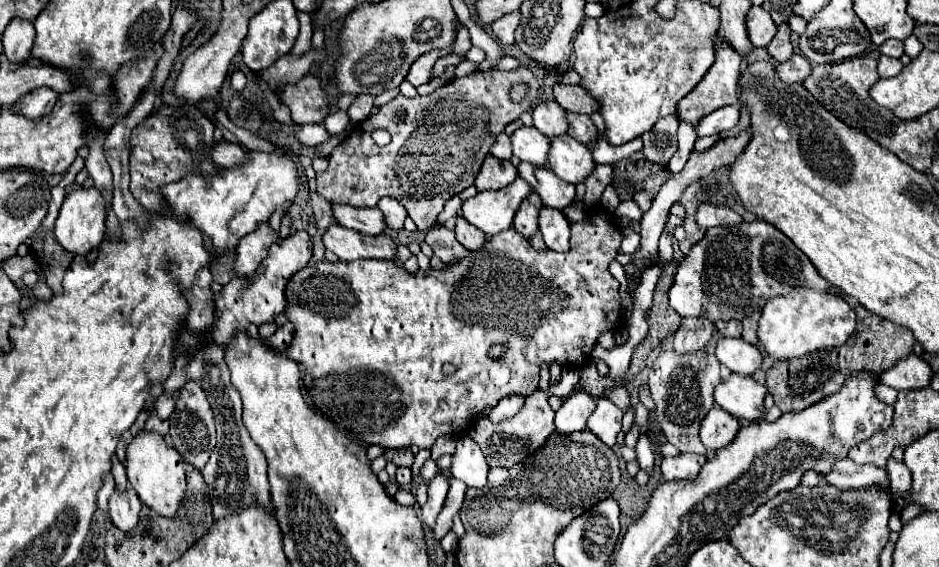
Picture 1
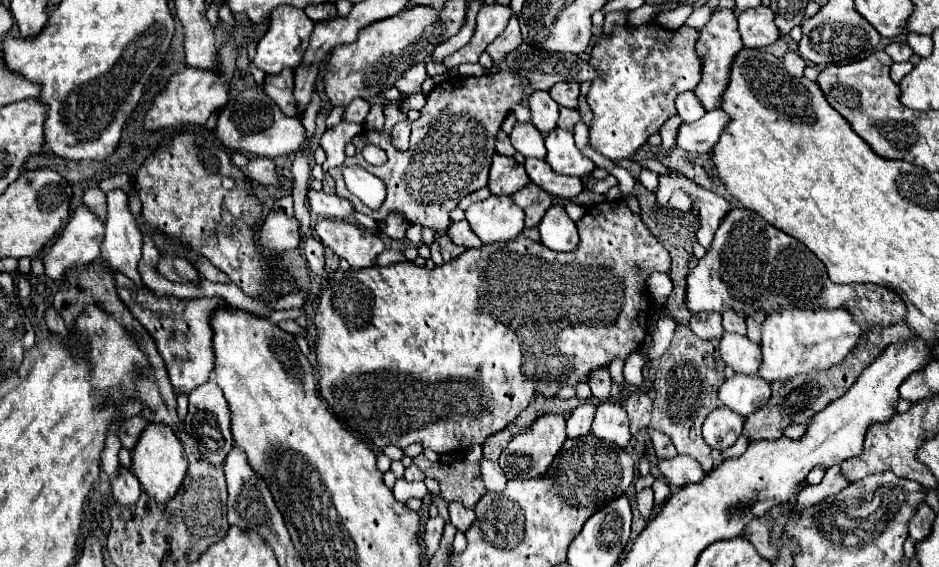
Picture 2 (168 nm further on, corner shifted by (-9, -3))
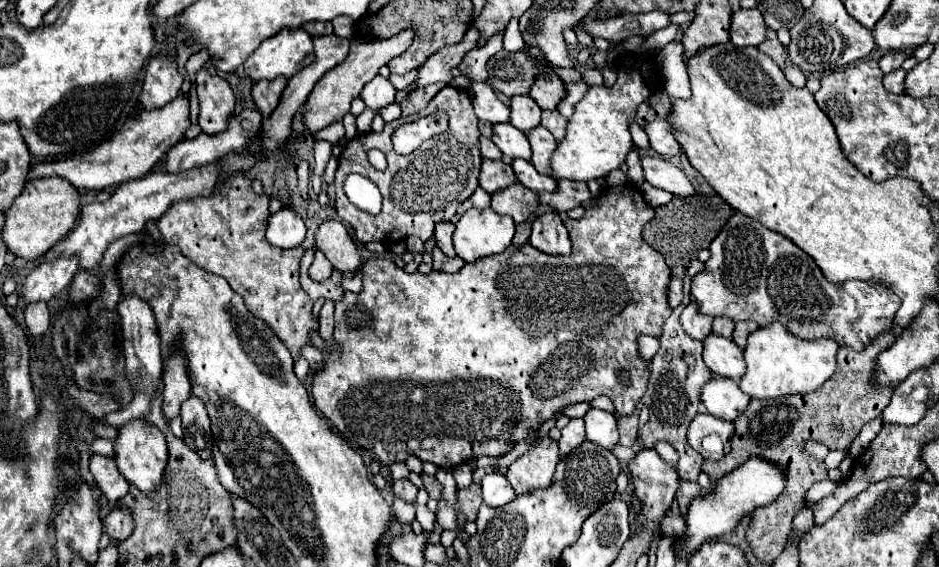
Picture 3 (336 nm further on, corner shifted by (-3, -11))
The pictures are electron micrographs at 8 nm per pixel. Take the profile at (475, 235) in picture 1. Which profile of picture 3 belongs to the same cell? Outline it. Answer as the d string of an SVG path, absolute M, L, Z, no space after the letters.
M441 222L441 224L435 226L433 240L435 240L435 244L441 248L441 252L447 254L447 256L455 256L455 248L453 248L453 244L451 244L453 232L455 232L455 224L451 224L451 222Z

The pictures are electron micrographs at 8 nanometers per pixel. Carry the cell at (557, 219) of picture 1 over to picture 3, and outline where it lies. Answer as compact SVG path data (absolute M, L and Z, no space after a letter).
M547 212L535 218L529 244L545 254L569 254L571 242L567 236L567 228L561 222L557 212Z

